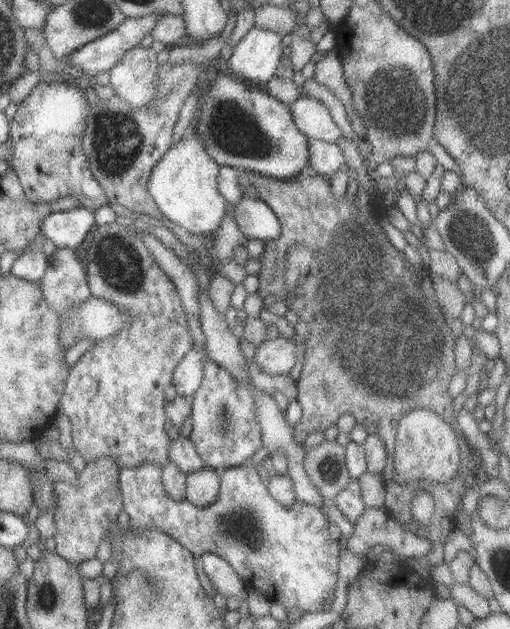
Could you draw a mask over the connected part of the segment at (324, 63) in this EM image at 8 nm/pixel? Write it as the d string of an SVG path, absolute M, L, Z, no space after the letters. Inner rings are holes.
M337 48L327 50L327 54L321 57L315 64L313 70L313 81L321 87L328 89L343 105L346 119L359 139L364 139L365 130L356 111L353 109L352 97L347 83L343 81L341 74L341 60L339 59Z

